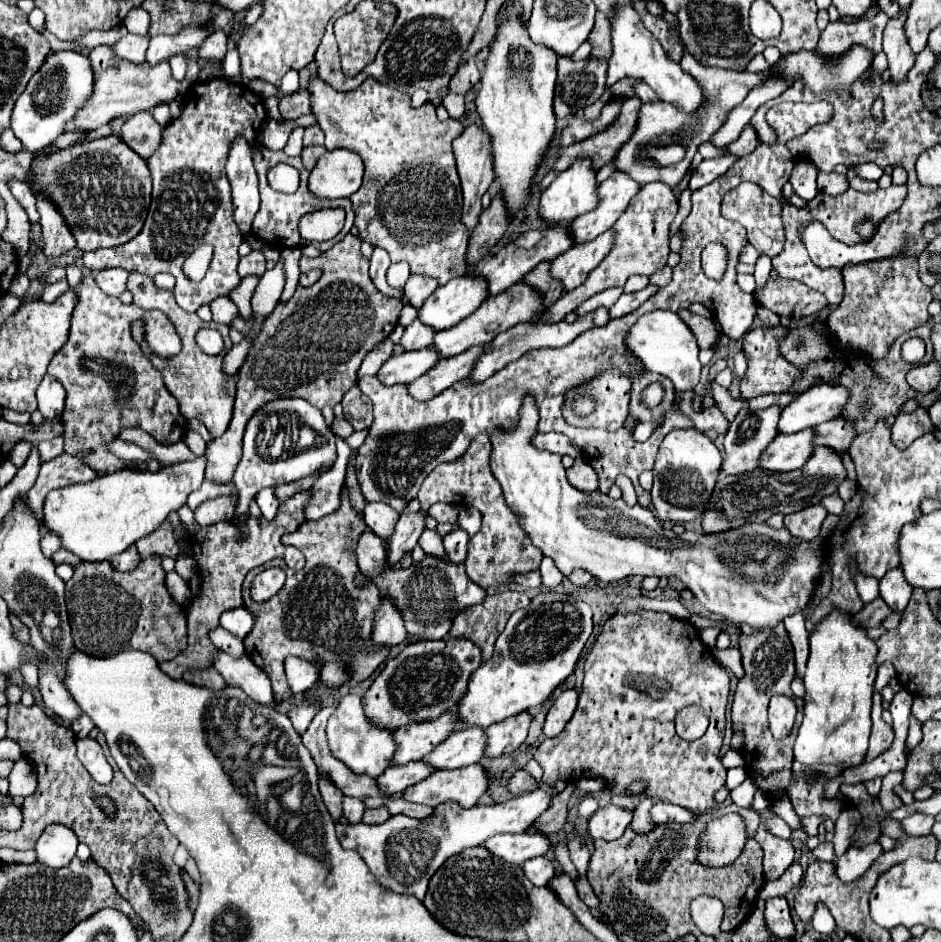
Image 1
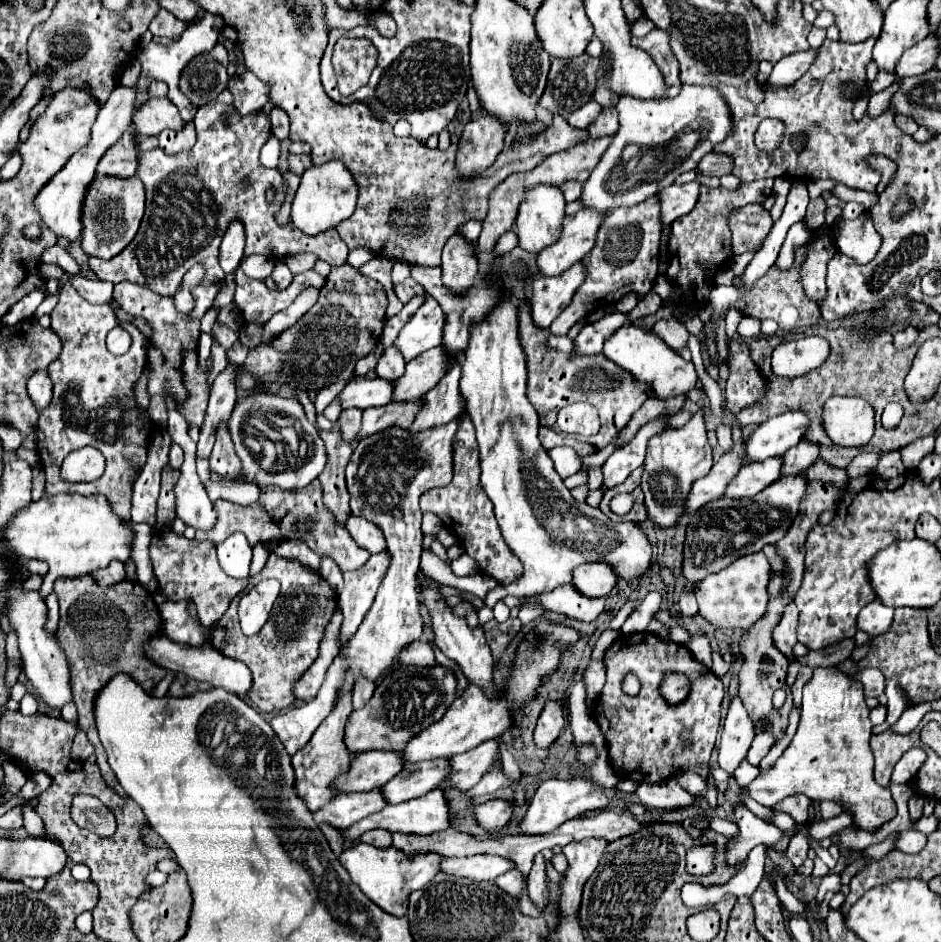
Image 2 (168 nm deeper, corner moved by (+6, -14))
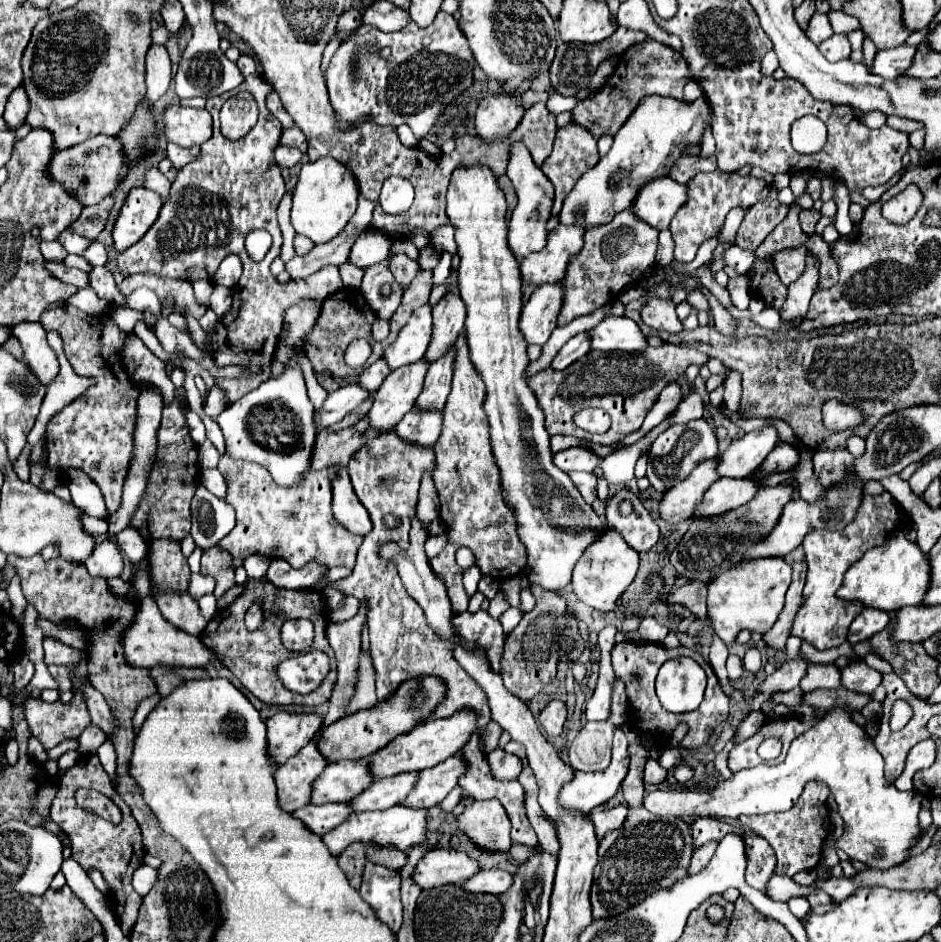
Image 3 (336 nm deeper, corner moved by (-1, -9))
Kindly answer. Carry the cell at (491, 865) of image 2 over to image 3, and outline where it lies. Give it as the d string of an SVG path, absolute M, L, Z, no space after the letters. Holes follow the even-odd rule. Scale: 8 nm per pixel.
M429 850L413 868L413 882L421 890L439 888L443 884L461 884L479 870L477 862L457 850Z

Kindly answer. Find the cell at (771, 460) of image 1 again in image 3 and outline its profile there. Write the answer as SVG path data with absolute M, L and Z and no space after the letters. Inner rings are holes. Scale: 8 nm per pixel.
M719 478L703 494L703 500L697 504L693 512L693 518L715 518L729 510L735 510L747 504L757 494L757 490L759 484L753 478Z

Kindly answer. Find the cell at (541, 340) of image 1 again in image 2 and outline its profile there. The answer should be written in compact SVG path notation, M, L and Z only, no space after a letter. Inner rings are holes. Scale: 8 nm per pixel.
M456 363L434 389L430 389L424 395L424 407L416 421L412 423L410 431L424 431L428 427L444 425L452 421L456 415L462 415L466 409L466 397L460 393L458 381L460 381L460 363Z

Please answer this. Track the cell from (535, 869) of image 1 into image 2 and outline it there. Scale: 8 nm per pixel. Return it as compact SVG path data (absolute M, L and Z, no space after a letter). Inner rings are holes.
M512 869L512 871L504 873L504 875L500 875L496 879L496 885L504 887L504 891L508 891L512 897L520 897L522 891L528 887L528 877L520 875L518 869Z

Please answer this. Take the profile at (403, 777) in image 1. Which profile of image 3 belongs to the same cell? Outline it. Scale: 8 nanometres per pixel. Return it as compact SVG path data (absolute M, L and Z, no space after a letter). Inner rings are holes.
M307 804L305 808L295 810L291 816L301 820L313 834L323 836L327 830L333 830L343 822L351 810L347 810L347 804L331 804L331 806L311 806Z

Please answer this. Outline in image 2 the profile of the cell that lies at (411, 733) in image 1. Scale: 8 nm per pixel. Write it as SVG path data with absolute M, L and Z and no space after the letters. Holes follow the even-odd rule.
M366 751L352 763L344 779L336 779L340 791L370 791L386 785L404 769L404 759L396 751Z

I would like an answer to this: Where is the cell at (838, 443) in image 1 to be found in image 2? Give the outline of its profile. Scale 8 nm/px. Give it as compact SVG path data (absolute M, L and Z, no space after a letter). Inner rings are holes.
M802 439L784 453L784 475L800 475L820 459L820 445Z

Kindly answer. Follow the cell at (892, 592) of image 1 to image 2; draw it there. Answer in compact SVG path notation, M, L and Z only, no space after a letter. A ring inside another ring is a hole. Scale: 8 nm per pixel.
M874 599L872 603L868 603L860 615L858 615L858 629L866 631L870 637L878 637L884 631L888 631L888 627L892 625L892 615L894 609L884 605L882 601Z

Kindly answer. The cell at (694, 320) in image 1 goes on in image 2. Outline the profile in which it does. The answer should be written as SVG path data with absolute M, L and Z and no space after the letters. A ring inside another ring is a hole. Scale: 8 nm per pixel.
M660 319L660 323L656 323L656 327L652 327L652 331L656 331L656 335L660 335L676 351L682 351L688 345L690 333L684 327L684 323L676 321L676 319Z

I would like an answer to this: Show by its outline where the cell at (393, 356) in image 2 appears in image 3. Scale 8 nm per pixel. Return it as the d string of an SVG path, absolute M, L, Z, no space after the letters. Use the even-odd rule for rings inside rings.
M377 360L377 362L371 364L369 368L365 368L365 370L357 376L355 382L357 382L363 390L367 390L367 392L377 392L379 386L381 386L381 382L383 382L383 378L387 378L389 372L391 372L391 370L389 370L387 362Z

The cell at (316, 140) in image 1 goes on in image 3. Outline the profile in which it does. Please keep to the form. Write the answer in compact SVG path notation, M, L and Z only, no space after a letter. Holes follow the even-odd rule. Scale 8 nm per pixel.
M297 126L285 128L283 134L281 134L281 138L279 138L279 144L281 144L281 146L293 146L293 148L299 148L303 154L305 154L305 150L307 150L305 134L303 134Z

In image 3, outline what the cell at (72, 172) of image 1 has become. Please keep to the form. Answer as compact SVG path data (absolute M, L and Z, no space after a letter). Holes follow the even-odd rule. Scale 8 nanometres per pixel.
M149 188L131 190L113 228L115 248L123 252L127 250L127 246L133 246L135 242L139 242L139 238L143 238L149 226L153 226L153 222L159 218L161 206L163 206L163 200L157 192Z

